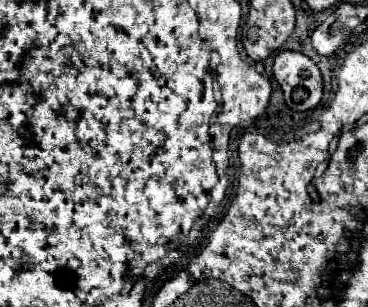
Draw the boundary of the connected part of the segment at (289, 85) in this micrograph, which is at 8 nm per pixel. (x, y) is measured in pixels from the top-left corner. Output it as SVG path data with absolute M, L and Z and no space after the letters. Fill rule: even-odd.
M284 50L274 58L274 78L284 92L284 100L292 110L310 110L322 98L322 76L318 66L300 52ZM294 88L304 88L308 96L300 102L292 100Z

